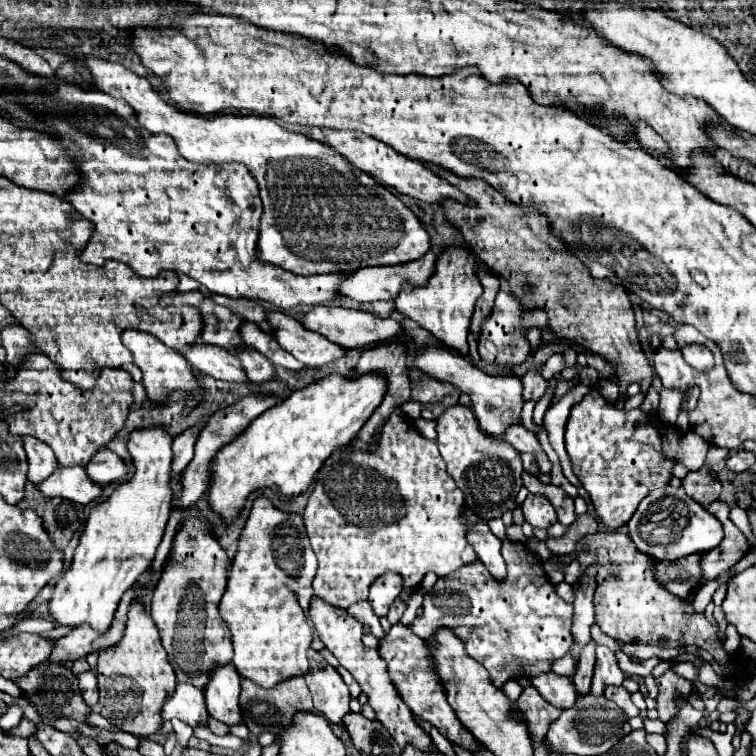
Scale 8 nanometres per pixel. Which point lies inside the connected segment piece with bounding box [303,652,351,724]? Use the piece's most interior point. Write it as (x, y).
(330, 695)

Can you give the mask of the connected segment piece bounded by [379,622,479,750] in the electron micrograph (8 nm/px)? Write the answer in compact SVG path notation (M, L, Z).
M397 622L389 628L389 632L383 636L383 640L379 642L379 656L387 662L387 672L391 682L395 684L399 696L403 698L403 702L411 708L413 716L419 720L427 720L431 722L445 738L449 738L451 742L463 746L465 750L475 750L479 746L479 742L471 736L471 732L467 732L459 718L455 716L453 708L447 704L445 698L445 690L441 686L441 682L437 680L433 668L431 668L431 660L429 658L429 648L423 644L423 640L419 636L415 636L411 632L409 626Z

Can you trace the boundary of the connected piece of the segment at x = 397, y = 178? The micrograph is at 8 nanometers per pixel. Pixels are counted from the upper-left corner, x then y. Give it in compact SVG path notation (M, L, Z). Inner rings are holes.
M327 128L327 130L323 130L323 134L325 134L325 144L329 148L333 148L341 156L345 156L345 160L351 166L355 166L361 172L367 172L371 178L379 180L379 184L385 184L389 188L395 188L401 194L409 194L409 196L419 198L429 204L439 204L445 198L469 202L463 192L459 192L449 182L441 180L439 176L435 176L431 172L431 168L427 168L425 164L419 164L415 160L407 160L407 156L399 156L399 152L395 152L393 148L387 148L387 144L383 144L379 140L371 140L371 136L367 136L363 132L343 132L343 130L329 130Z

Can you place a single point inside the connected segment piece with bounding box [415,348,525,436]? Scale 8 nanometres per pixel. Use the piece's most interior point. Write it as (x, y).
(497, 398)

